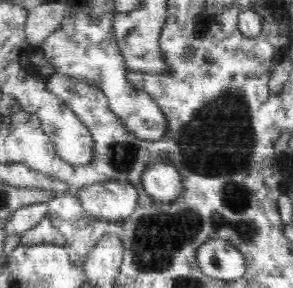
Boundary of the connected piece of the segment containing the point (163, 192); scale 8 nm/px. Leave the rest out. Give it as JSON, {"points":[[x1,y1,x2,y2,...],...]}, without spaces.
{"points":[[167,161,150,165,141,174,141,183,143,191,161,203,174,200,183,192,180,173,171,162]]}

